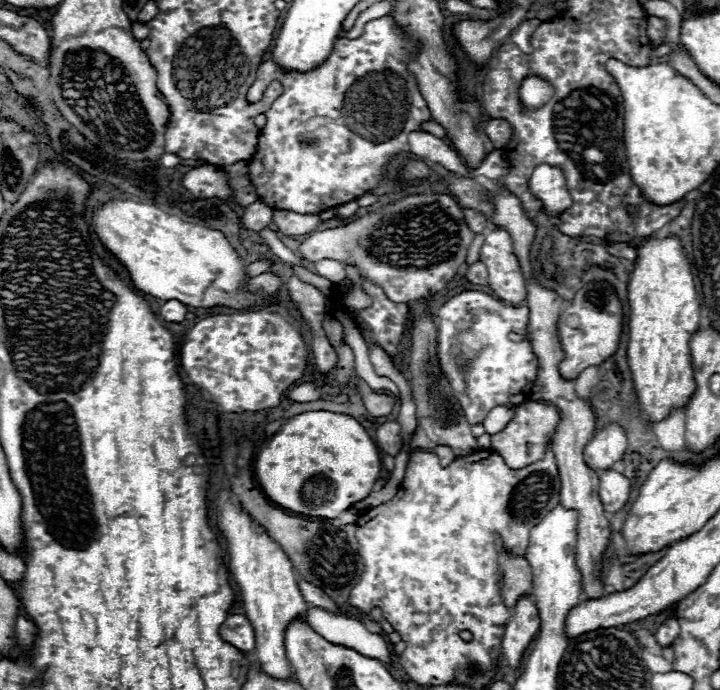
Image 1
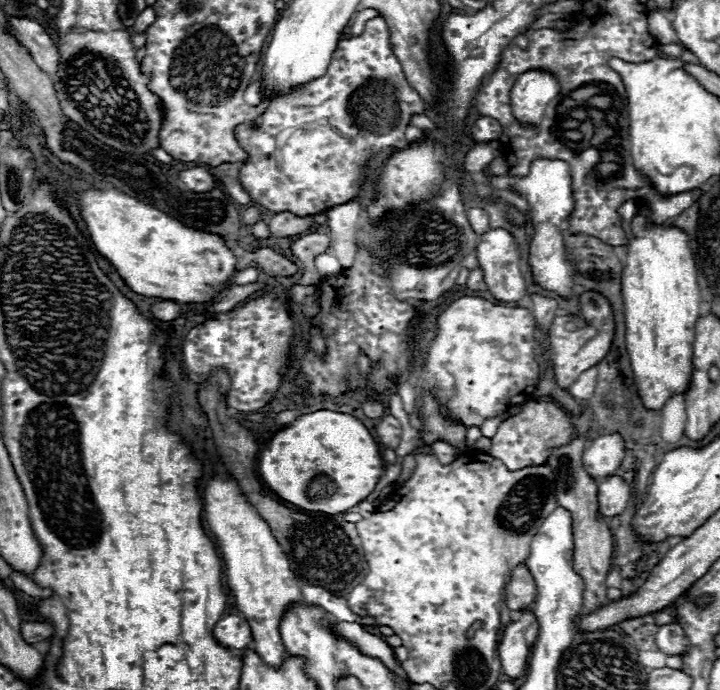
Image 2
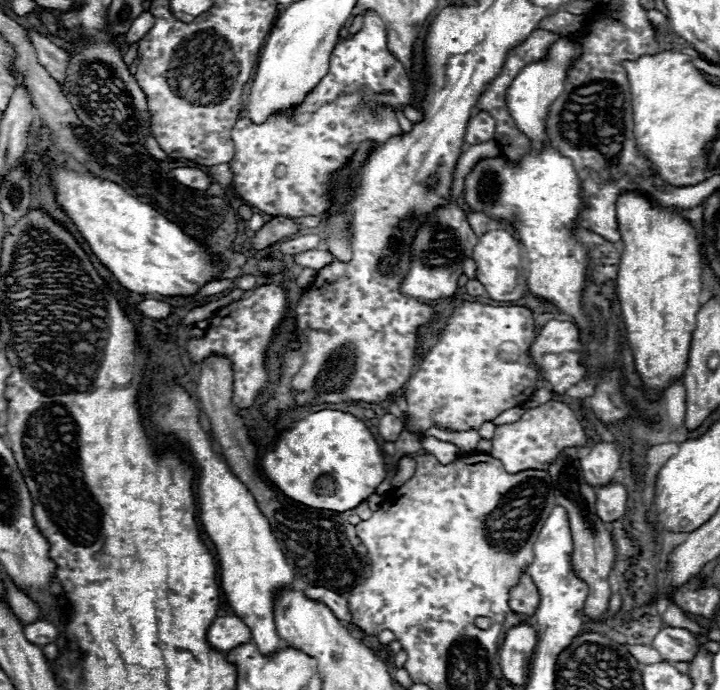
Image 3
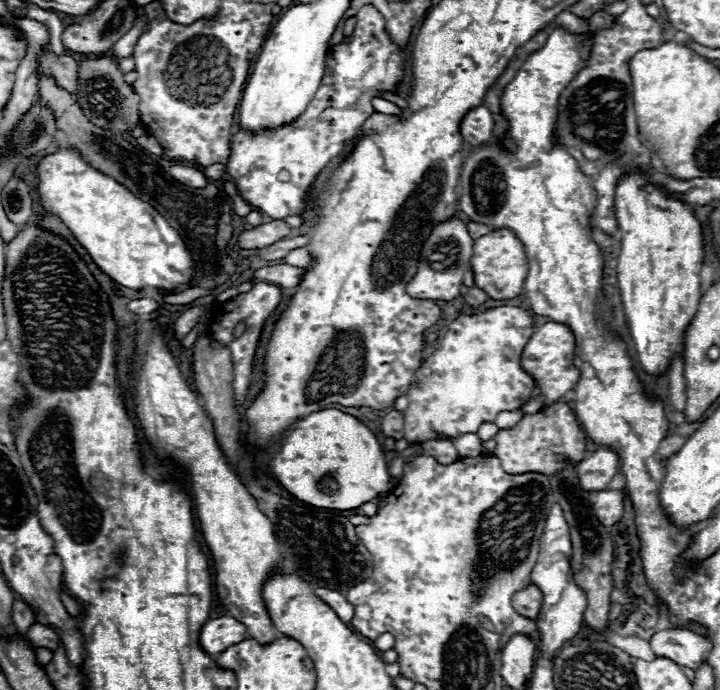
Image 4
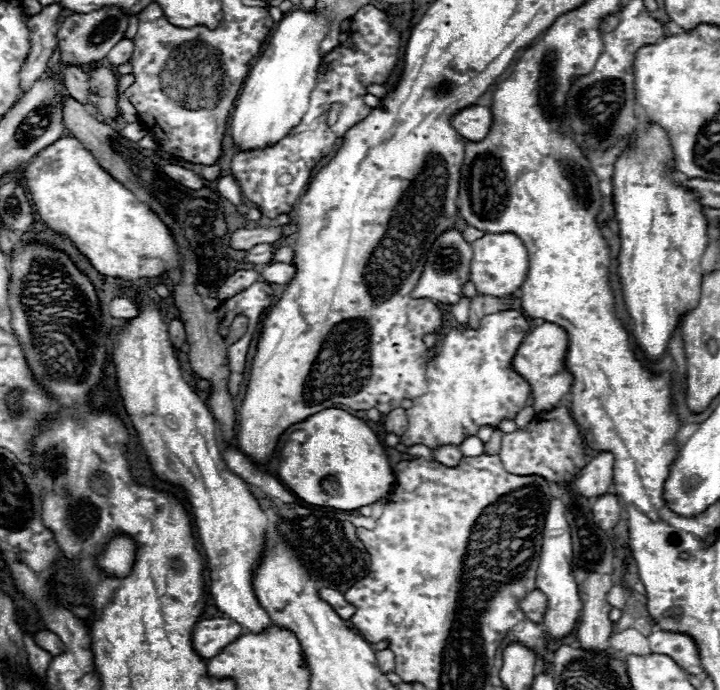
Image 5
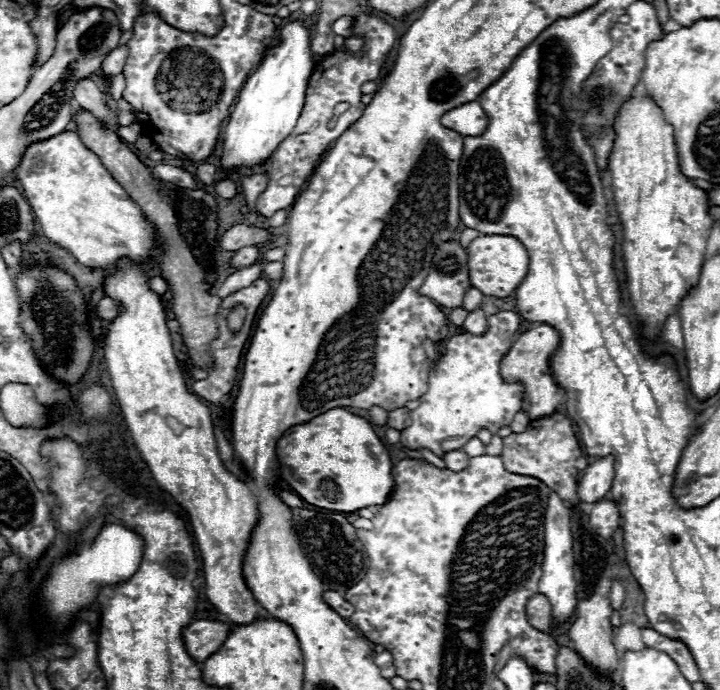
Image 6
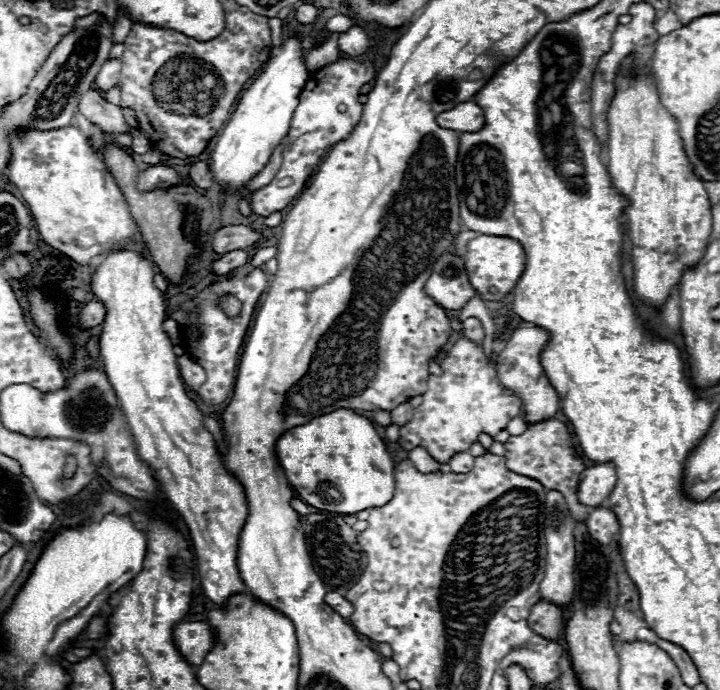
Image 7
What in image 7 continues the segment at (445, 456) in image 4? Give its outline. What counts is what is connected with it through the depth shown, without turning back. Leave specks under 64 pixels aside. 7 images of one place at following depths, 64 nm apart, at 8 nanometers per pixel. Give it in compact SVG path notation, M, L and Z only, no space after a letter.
M468 452L454 454L454 458L450 458L448 464L450 464L452 472L456 472L456 474L464 474L464 472L468 472L468 470L472 468L472 464L474 464L474 456L470 456Z

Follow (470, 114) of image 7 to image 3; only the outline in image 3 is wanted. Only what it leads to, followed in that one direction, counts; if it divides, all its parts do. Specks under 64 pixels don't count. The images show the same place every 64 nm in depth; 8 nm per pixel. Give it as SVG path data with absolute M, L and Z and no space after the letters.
M478 112L470 118L464 140L468 144L486 142L486 138L494 138L494 130L496 130L496 120L486 112Z

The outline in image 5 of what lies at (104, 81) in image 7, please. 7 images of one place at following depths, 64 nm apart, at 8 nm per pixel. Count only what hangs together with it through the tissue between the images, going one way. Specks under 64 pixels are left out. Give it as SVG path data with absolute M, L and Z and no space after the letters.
M122 38L122 42L118 42L118 44L108 52L106 60L108 60L112 66L124 64L124 62L130 60L132 50L134 50L134 40L130 40L130 38Z

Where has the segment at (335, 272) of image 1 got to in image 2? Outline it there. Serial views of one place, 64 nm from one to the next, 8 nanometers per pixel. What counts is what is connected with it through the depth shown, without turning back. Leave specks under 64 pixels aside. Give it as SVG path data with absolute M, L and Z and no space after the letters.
M320 254L320 256L316 258L316 270L320 272L322 278L326 278L326 276L336 276L336 274L340 274L340 272L342 272L342 266L340 266L340 262L338 262L334 256L330 256L330 254Z

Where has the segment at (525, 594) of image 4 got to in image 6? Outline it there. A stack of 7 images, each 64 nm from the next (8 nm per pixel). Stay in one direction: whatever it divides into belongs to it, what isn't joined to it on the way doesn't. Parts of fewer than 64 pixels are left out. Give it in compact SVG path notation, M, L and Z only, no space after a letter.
M534 594L528 602L526 602L526 614L528 614L528 622L542 630L542 632L550 632L550 622L552 622L552 608L550 602L546 600L544 594Z

